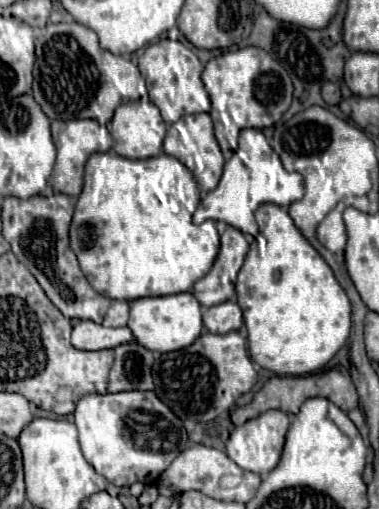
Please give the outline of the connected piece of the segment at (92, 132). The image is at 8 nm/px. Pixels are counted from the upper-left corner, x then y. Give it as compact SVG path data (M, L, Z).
M55 120L51 124L51 134L57 148L57 162L49 178L49 184L61 194L79 196L81 186L83 186L83 166L87 158L93 153L107 152L111 148L111 135L106 126L101 126L91 120L71 120L71 122Z

